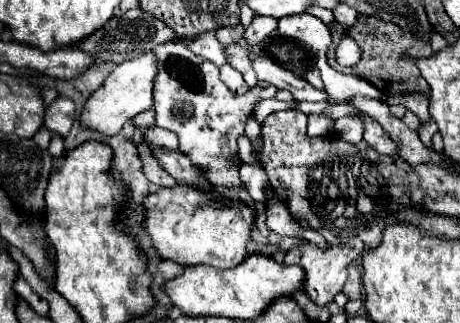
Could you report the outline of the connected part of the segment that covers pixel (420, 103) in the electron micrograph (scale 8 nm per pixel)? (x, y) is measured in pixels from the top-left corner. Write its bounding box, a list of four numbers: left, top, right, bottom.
[387,93,430,125]

